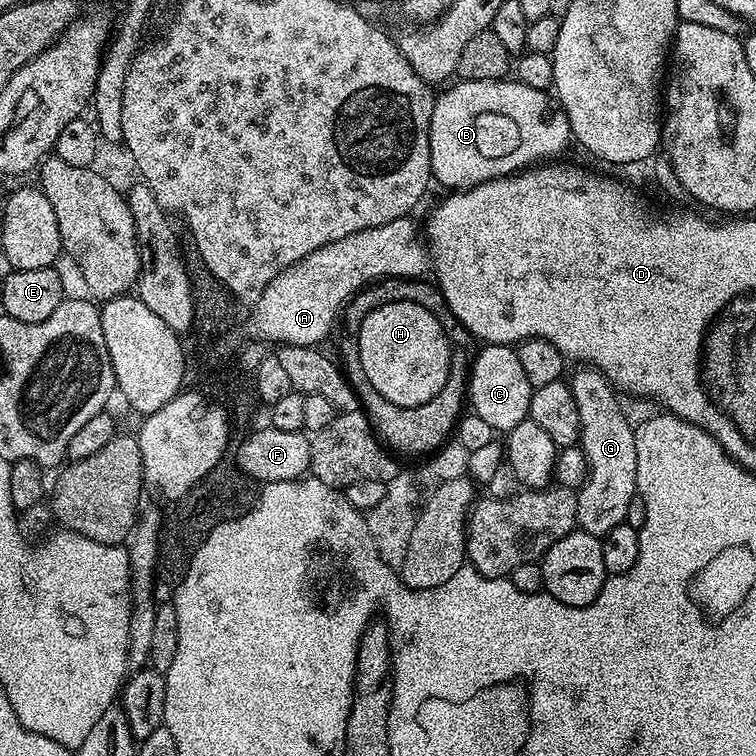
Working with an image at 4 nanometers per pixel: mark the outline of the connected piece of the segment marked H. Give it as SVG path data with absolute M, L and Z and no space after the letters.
M391 300L388 304L378 306L369 312L358 325L360 331L360 361L362 370L366 370L366 378L390 402L398 406L422 406L422 402L430 402L442 386L446 386L448 374L452 371L453 347L444 332L444 327L420 304L409 300Z

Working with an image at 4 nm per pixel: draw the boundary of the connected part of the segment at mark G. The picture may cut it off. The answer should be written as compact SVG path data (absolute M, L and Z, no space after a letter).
M580 366L570 376L574 406L578 406L580 438L578 446L586 454L588 476L576 492L578 514L576 522L579 531L603 538L614 526L625 523L630 500L638 495L638 453L634 451L636 429L633 421L624 417L616 401L617 389L602 372L591 366Z

